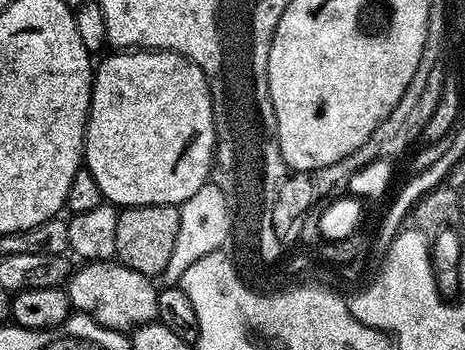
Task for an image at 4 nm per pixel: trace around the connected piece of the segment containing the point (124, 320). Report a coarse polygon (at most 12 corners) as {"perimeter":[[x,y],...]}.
{"perimeter":[[119,261],[66,284],[77,312],[127,332],[157,318],[158,287]]}

